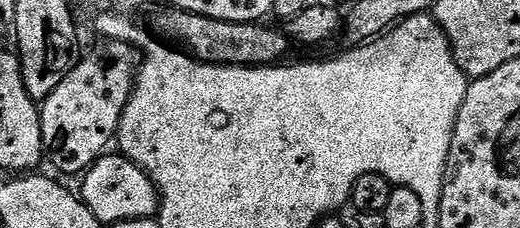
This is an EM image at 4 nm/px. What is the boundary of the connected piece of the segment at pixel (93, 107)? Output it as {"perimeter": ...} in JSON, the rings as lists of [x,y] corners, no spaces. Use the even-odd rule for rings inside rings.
{"perimeter":[[[105,40],[100,43],[89,55],[78,61],[77,67],[67,75],[63,84],[51,92],[44,102],[40,103],[41,111],[41,148],[47,162],[65,174],[84,175],[85,171],[110,149],[111,143],[117,137],[117,125],[123,116],[123,108],[129,99],[135,81],[134,47],[128,42]]]}

